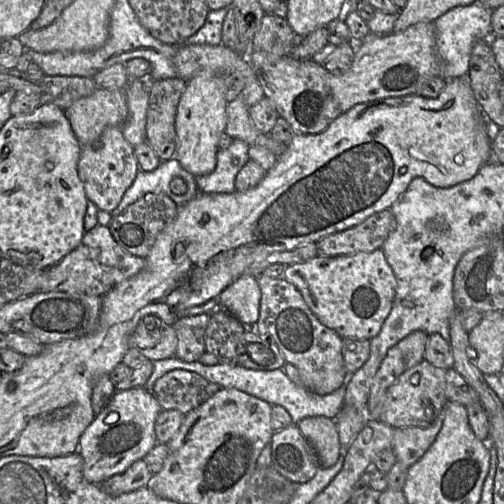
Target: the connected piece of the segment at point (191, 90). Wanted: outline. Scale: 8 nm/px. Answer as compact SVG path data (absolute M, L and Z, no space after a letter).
M200 71L186 82L175 118L175 157L182 167L195 177L208 175L216 167L219 138L227 124L227 105L224 76L212 71Z

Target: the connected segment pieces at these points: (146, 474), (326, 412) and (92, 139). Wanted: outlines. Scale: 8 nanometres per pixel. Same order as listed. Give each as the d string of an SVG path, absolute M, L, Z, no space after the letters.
M143 459L132 463L124 472L116 474L101 484L103 490L112 496L118 496L139 488L149 486L152 473Z
M176 357L153 361L153 372L144 387L152 392L156 380L174 369L184 369L195 372L206 380L218 384L221 388L235 388L260 398L271 405L280 405L288 411L294 424L297 424L304 418L312 416L325 416L335 419L344 405L345 384L330 394L319 395L309 391L304 386L295 384L290 380L283 368L275 370L256 370L245 368L238 363L230 365L222 362L216 365L205 365L200 361L185 362Z
M98 87L91 95L62 110L81 146L93 145L107 127L122 127L128 114L125 89Z

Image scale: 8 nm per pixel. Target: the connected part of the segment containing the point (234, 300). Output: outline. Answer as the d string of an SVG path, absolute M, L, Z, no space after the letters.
M244 273L218 296L221 308L246 327L254 326L259 317L261 290L257 276Z

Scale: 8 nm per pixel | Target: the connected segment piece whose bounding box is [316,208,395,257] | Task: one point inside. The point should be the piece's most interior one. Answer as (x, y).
(370, 234)

